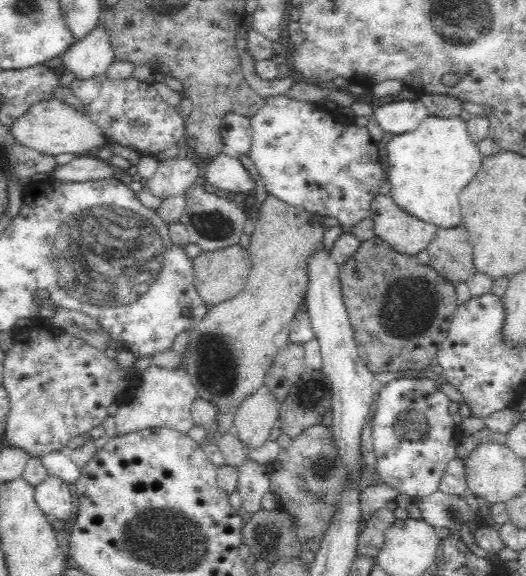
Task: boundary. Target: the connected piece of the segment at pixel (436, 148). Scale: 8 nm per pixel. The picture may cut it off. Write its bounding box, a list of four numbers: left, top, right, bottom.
[386,115,483,228]

